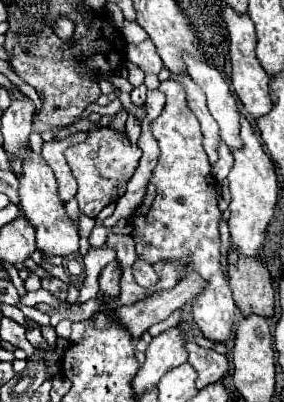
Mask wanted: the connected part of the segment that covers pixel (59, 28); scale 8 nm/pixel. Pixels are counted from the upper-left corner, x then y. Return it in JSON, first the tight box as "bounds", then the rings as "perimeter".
{"bounds":[52,17,76,41],"perimeter":[[[60,17],[52,27],[54,27],[54,33],[60,35],[60,39],[64,39],[64,41],[70,41],[70,37],[76,29],[76,25],[72,25],[72,21],[68,21],[68,17]]]}

